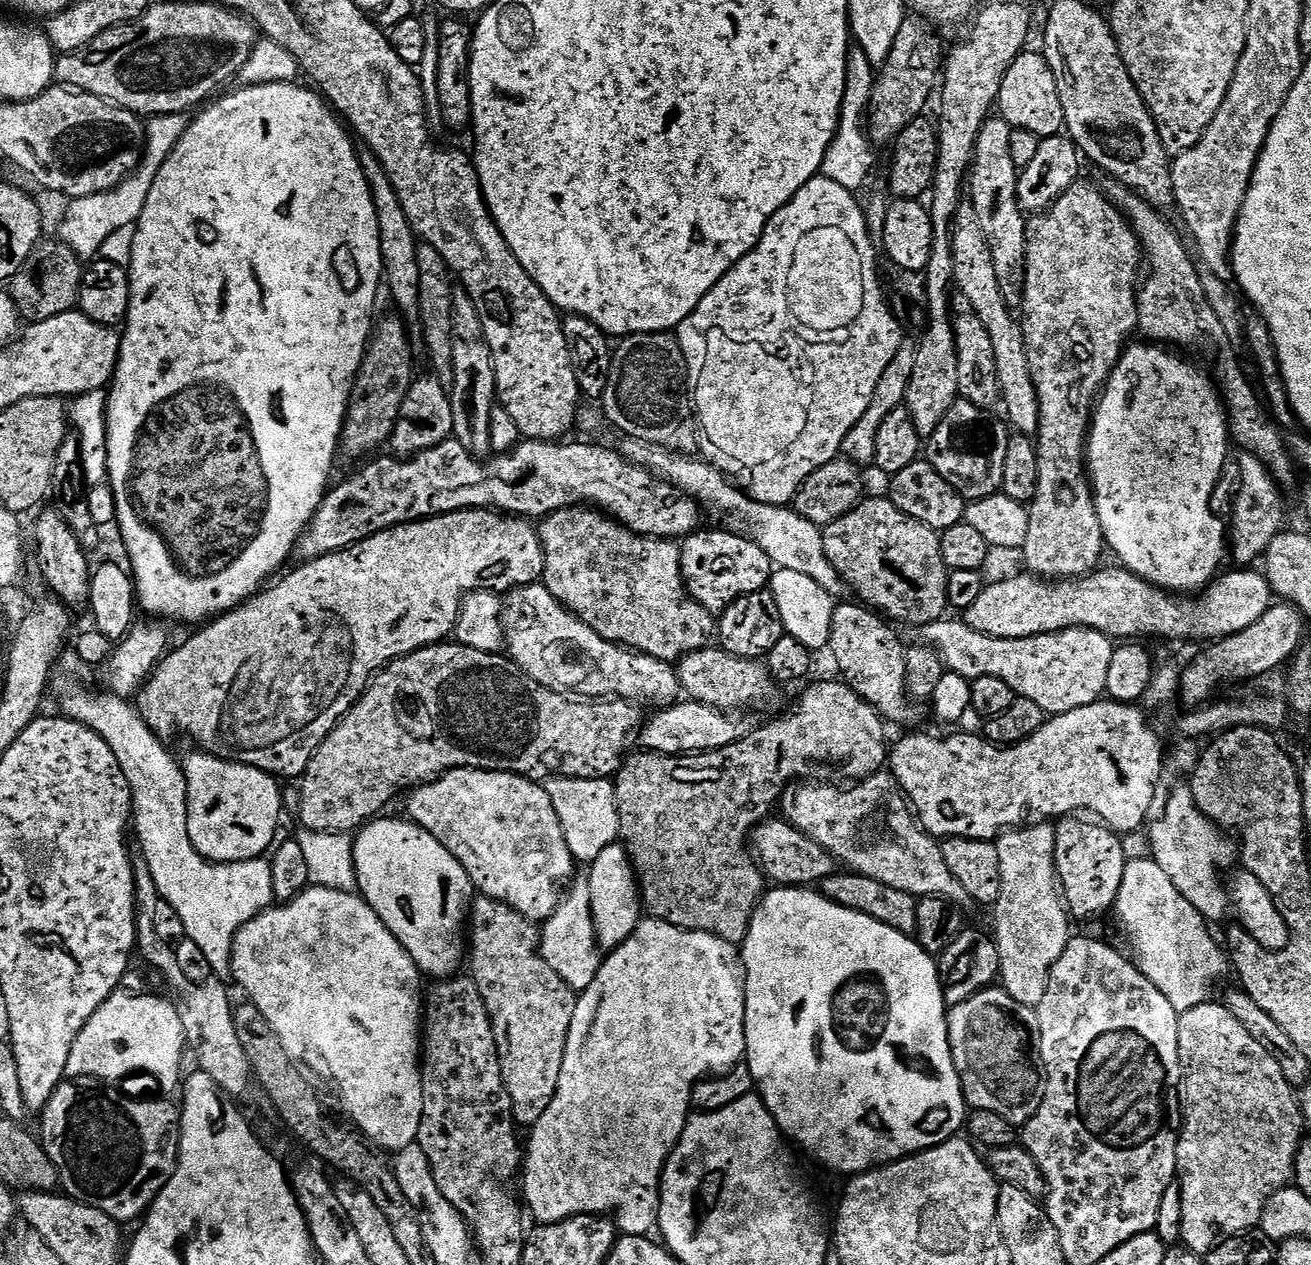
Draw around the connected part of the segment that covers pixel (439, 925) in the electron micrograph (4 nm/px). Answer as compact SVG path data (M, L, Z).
M376 818L365 823L355 833L352 853L356 863L356 882L359 895L386 922L390 934L414 958L421 973L431 978L451 978L461 971L460 959L466 956L466 921L474 899L472 880L466 874L462 862L434 838L425 828L419 828L407 818L384 820Z

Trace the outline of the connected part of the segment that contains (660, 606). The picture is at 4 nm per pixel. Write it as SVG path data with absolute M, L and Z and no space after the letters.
M588 506L563 508L543 517L539 525L540 545L544 547L545 588L573 612L594 634L602 634L610 642L646 654L650 658L679 662L690 652L707 648L718 632L718 620L706 606L698 603L684 586L680 565L679 543L658 540L654 536L635 536L611 516Z

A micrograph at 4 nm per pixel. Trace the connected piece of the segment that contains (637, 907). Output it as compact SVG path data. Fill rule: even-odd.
M617 842L606 846L606 850L598 854L598 858L590 861L589 868L592 869L586 873L586 879L590 886L590 910L596 942L601 949L614 950L625 944L640 925L642 919L640 885L632 868L632 859L629 858L623 843Z

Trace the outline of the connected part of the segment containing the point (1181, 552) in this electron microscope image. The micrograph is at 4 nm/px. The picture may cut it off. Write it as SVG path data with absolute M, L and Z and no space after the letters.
M1137 342L1129 343L1128 347L1124 349L1123 354L1120 355L1120 361L1114 366L1112 373L1108 375L1108 380L1104 384L1104 391L1100 393L1095 405L1094 411L1090 417L1090 427L1088 429L1088 447L1086 449L1086 471L1088 474L1088 479L1092 486L1092 499L1096 502L1096 509L1098 510L1098 522L1102 522L1102 530L1104 531L1104 543L1110 549L1110 552L1113 552L1117 556L1119 563L1123 567L1127 568L1129 572L1135 574L1135 576L1141 576L1146 582L1151 584L1156 584L1162 589L1165 589L1173 594L1192 594L1195 593L1195 588L1197 590L1203 590L1208 587L1217 577L1218 573L1225 567L1224 556L1226 560L1226 553L1230 548L1230 536L1226 531L1226 524L1223 524L1218 517L1212 513L1212 495L1216 492L1216 483L1220 480L1220 475L1224 472L1224 463L1228 460L1228 448L1230 449L1230 433L1228 430L1228 414L1224 406L1222 399L1222 393L1214 383L1213 377L1208 376L1200 368L1195 368L1188 360L1183 360L1180 355L1175 351L1169 350L1167 347L1161 346L1155 342Z

